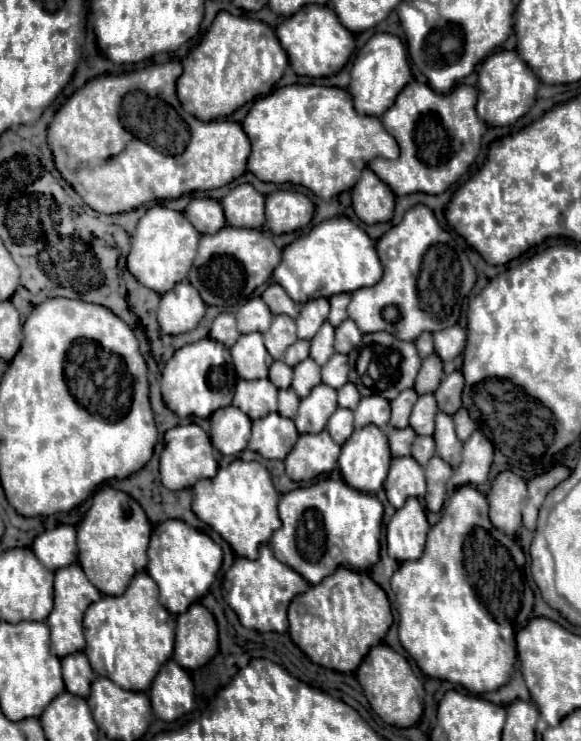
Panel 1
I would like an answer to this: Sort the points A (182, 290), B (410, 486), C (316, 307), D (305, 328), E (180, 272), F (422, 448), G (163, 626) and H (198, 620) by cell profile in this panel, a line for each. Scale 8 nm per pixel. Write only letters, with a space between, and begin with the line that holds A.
A
B
C D
E
F
G
H

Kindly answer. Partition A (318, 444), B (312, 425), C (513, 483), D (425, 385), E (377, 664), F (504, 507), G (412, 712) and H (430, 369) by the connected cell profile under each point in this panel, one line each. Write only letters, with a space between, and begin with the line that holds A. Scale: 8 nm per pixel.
A
B
C F
D H
E G

